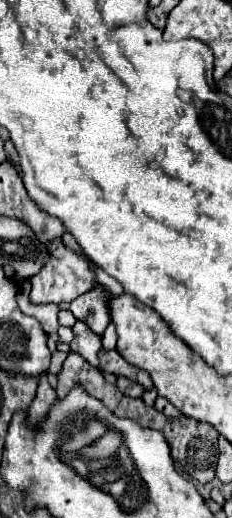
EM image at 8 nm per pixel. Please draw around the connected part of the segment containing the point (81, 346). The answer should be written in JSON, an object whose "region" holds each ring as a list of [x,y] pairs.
{"region":[[[77,321],[73,325],[73,333],[75,333],[75,339],[71,341],[71,351],[83,355],[91,365],[99,365],[97,353],[101,349],[101,337],[91,333],[91,329],[83,325],[83,321]]]}

